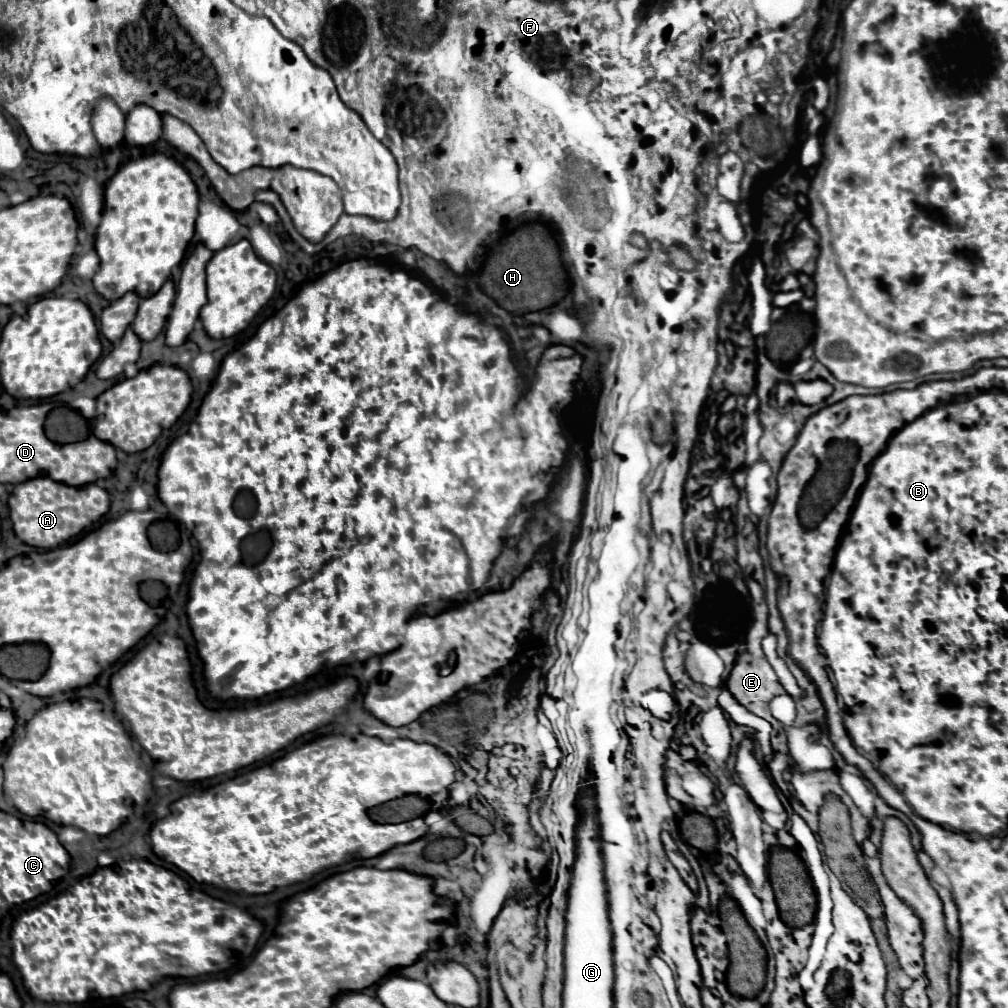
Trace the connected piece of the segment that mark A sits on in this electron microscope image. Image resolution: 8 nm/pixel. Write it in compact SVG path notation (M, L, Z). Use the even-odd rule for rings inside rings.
M36 477L24 483L18 483L8 499L10 505L10 519L14 525L14 533L20 541L42 547L54 549L58 545L68 543L72 537L86 531L92 523L96 523L102 515L110 509L108 491L90 483L82 487L70 487L50 477Z

